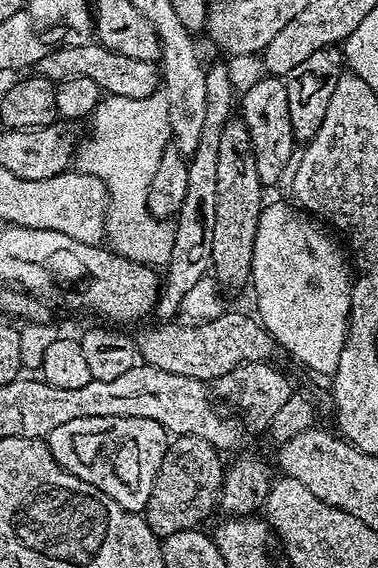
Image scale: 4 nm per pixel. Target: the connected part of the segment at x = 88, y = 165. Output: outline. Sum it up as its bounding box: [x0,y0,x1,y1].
[77,92,175,264]

